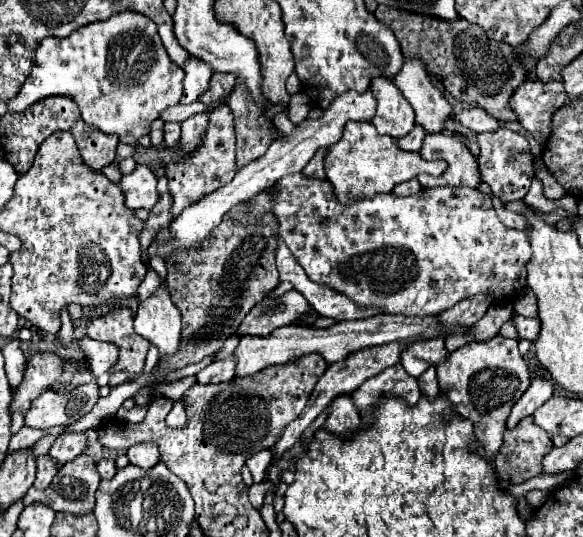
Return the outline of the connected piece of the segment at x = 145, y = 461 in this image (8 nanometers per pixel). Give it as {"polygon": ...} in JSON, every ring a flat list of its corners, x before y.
{"polygon":[[142,442,136,444,132,448,128,448,128,458,130,464,136,464,140,468,152,468,160,462,160,454,158,454,158,446,154,442]]}

